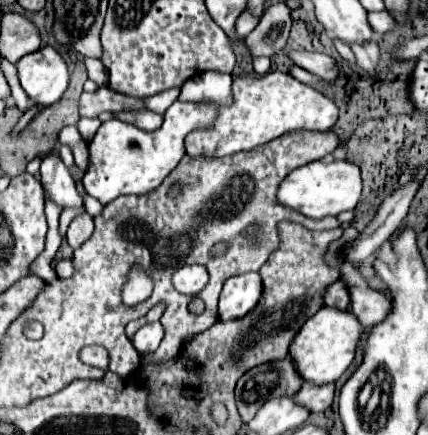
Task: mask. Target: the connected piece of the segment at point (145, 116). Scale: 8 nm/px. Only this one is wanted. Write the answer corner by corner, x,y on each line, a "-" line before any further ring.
140,111
140,113
128,113
128,115
122,115
122,113
116,113
114,115
116,119
120,121
126,121
126,123
132,123
144,131
154,131
162,125
162,115
158,113
152,113
152,111

